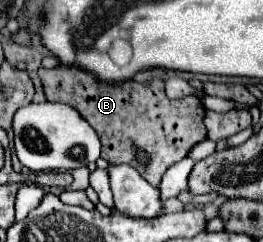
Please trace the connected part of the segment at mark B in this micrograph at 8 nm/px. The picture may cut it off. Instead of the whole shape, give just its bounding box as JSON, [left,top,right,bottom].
[38,65,206,187]

